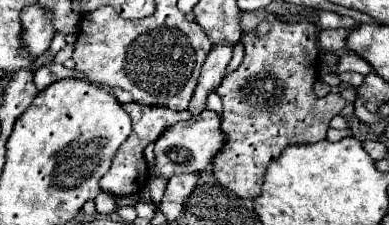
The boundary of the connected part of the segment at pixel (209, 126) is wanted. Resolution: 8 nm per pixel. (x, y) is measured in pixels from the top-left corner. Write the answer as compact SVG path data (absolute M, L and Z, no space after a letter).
M203 111L201 115L189 119L189 121L181 121L173 127L169 127L155 143L155 157L157 163L151 167L151 175L157 177L173 177L173 175L181 175L181 173L201 173L205 169L209 169L213 165L213 159L221 153L225 145L225 135L221 131L221 119L215 111Z

